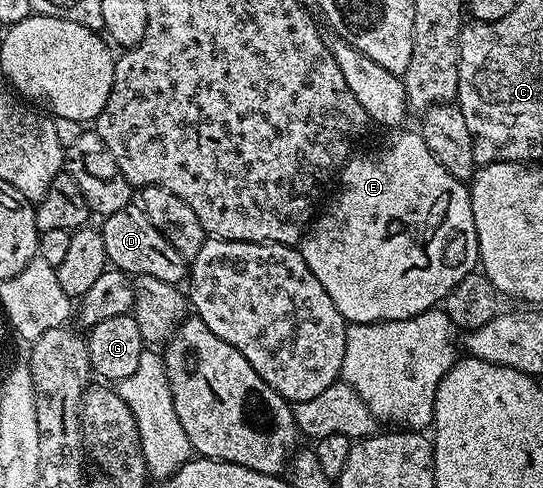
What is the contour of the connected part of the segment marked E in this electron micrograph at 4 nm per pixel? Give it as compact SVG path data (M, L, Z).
M417 130L405 131L398 133L403 133L403 135L396 136L391 147L383 149L382 156L370 155L365 159L361 153L355 153L346 160L336 179L338 192L335 193L334 200L327 205L323 215L321 212L313 220L312 226L305 232L300 243L300 250L308 269L312 269L312 273L316 273L316 281L320 281L320 285L324 285L324 293L328 293L328 297L332 297L332 305L336 305L336 309L340 309L347 324L381 323L383 319L407 319L416 317L425 311L433 311L445 300L446 294L453 287L460 285L460 281L464 281L464 277L479 266L476 221L472 221L469 186L463 180L452 177L452 173L448 173L448 169L444 169L444 165L440 165L440 161L436 161L432 149L428 149L428 145L423 142L422 136Z

